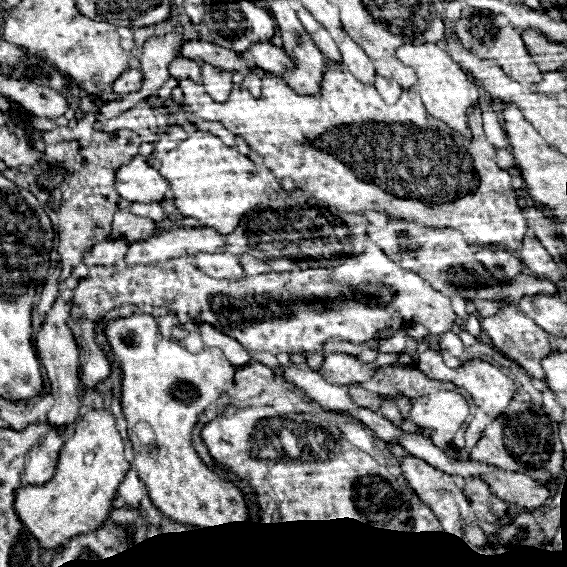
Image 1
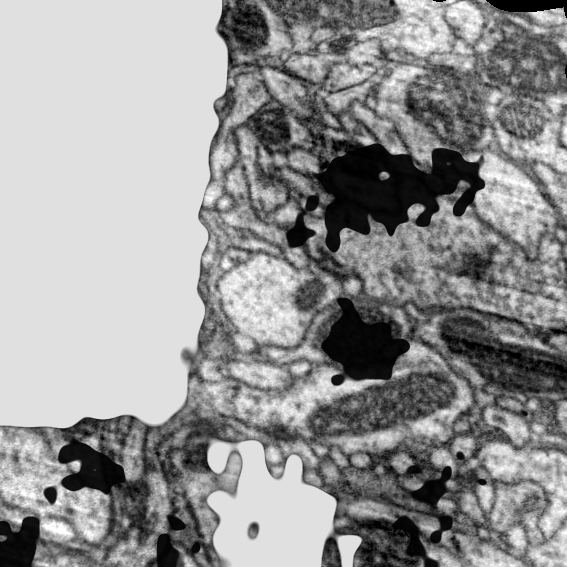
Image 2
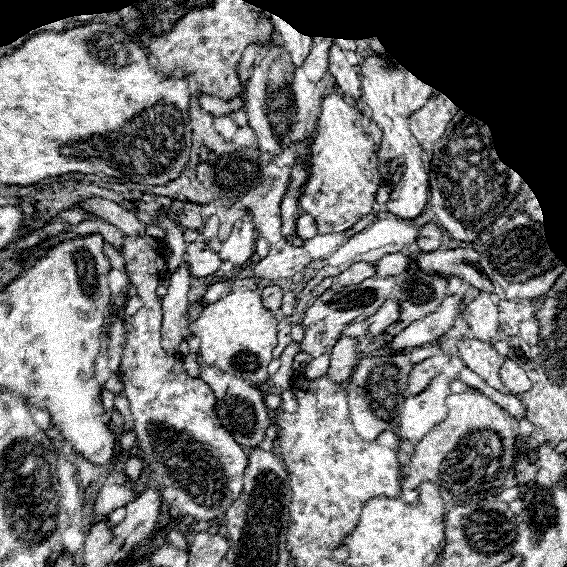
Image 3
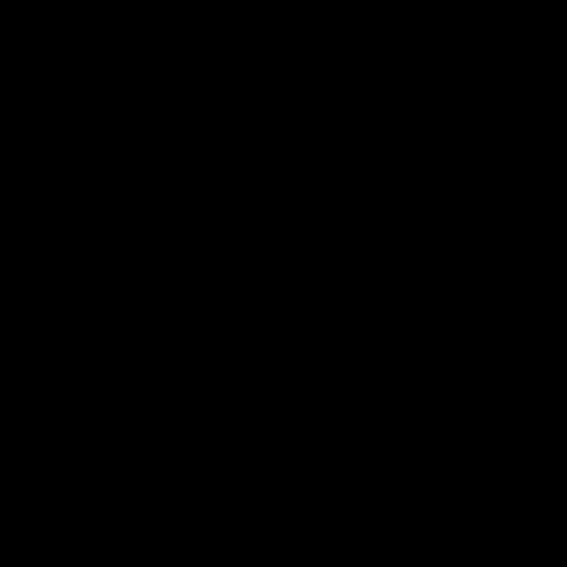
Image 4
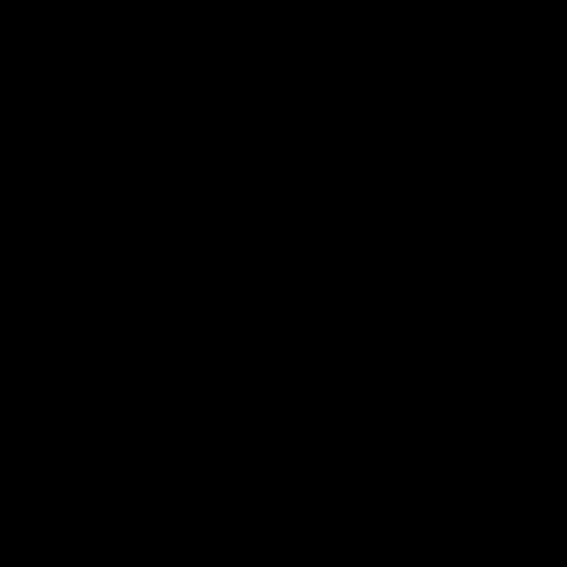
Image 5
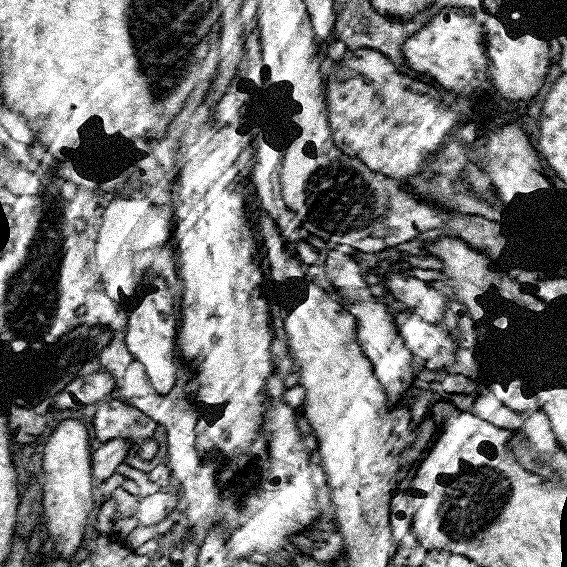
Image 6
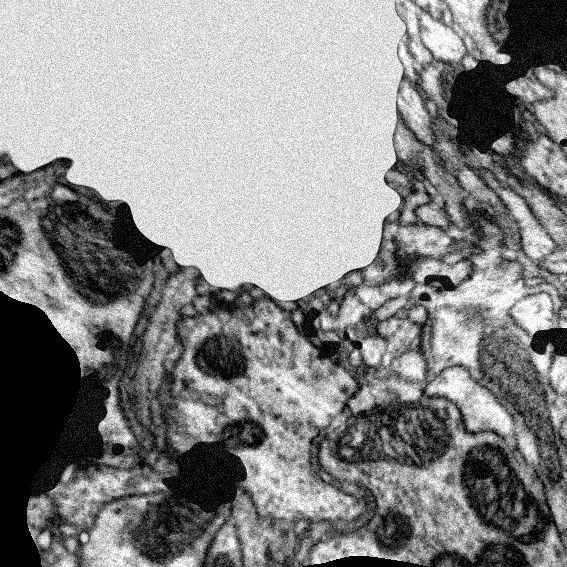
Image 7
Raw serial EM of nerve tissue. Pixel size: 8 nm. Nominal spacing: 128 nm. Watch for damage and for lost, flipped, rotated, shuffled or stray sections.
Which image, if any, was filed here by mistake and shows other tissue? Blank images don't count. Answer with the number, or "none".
6

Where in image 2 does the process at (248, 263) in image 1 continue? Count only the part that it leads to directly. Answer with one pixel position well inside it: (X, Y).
(299, 370)

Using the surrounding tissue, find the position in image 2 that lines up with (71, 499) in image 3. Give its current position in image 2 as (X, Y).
(381, 510)

